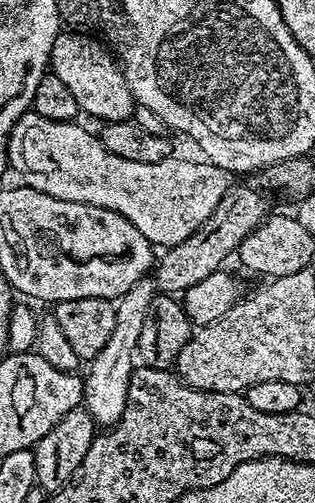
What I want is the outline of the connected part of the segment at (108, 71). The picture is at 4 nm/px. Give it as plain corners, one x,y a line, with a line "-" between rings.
76,28
65,29
54,40
50,70
70,88
85,115
100,118
101,123
127,122
133,117
134,99
126,76
119,61
99,37

